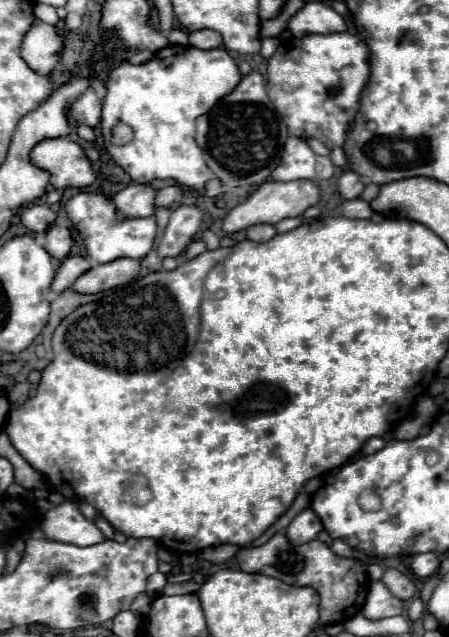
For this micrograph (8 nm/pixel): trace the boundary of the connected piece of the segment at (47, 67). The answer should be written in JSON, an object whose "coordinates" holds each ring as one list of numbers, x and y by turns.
{"coordinates":[[34,18,30,30,24,34,20,56,36,74,50,74,58,64,58,54,64,46,62,36,50,24]]}

